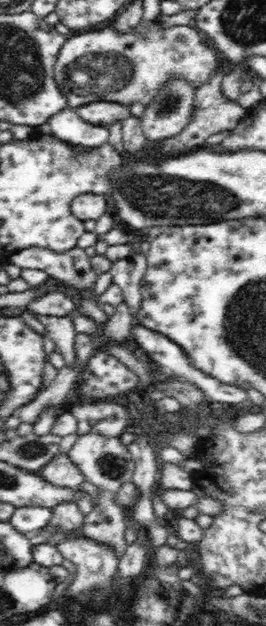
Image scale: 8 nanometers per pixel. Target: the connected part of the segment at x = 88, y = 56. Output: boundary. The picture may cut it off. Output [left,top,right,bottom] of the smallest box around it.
[54,20,218,109]

